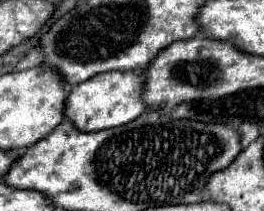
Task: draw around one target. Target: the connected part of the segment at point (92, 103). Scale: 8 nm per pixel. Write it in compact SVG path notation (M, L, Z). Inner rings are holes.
M137 71L99 73L91 77L89 81L79 83L77 87L71 89L71 95L67 99L65 117L73 121L79 131L101 131L101 129L125 125L147 111L147 105L141 99L143 83L145 83L145 75Z

